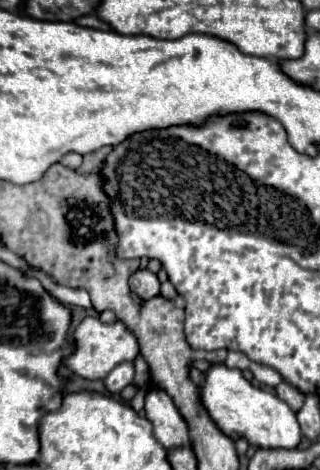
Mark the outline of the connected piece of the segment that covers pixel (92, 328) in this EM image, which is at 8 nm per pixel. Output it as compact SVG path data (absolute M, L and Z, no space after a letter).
M89 316L77 326L73 338L77 340L77 352L67 360L67 366L77 376L83 376L89 380L105 378L115 366L127 360L135 360L139 354L137 336L121 320L115 320L113 324L105 324L97 316Z

